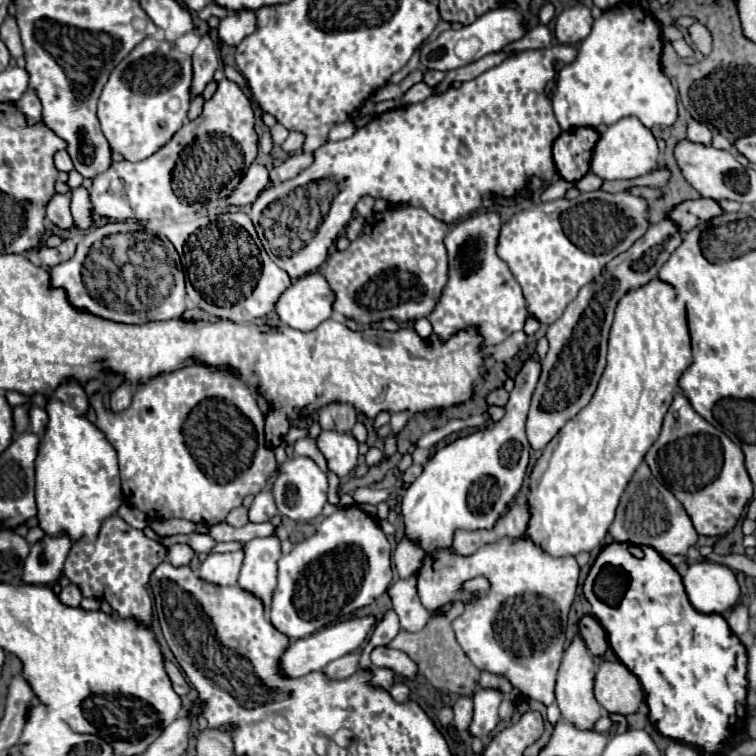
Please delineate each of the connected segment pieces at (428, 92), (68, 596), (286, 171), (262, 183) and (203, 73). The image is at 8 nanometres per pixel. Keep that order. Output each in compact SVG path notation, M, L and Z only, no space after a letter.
M423 81L415 84L404 94L400 102L402 105L423 102L433 94L434 88L429 87Z
M68 584L66 588L62 588L58 598L60 598L62 604L66 604L70 608L76 608L80 604L80 600L82 600L82 594L78 594L78 588L74 584Z
M312 152L294 154L294 156L290 156L286 162L282 162L280 166L276 166L276 168L270 170L270 180L282 182L282 180L288 180L288 178L294 178L294 176L298 176L304 168L308 168L312 162L314 162L314 154L312 154Z
M252 164L244 178L238 182L238 186L226 196L226 202L230 206L246 206L252 204L258 194L266 188L268 184L268 170L260 164Z
M202 36L198 48L194 50L194 54L192 54L192 68L194 68L194 76L192 76L190 94L192 94L192 98L196 98L196 96L202 94L202 90L212 80L212 76L214 76L214 72L218 68L216 48L214 48L210 36Z

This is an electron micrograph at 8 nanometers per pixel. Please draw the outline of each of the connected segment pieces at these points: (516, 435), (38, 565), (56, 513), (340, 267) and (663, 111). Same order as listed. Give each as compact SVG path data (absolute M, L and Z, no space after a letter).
M532 356L516 376L516 384L514 384L514 388L510 392L510 400L506 404L506 416L500 422L488 424L484 430L478 430L466 438L458 438L456 442L440 448L424 464L424 472L402 494L400 506L402 506L402 516L406 522L406 536L410 540L418 540L424 552L432 552L438 548L450 548L454 530L458 530L458 528L462 528L462 530L492 530L496 526L496 520L508 508L510 500L522 488L526 468L528 468L528 452L530 452L524 424L528 418L530 396L536 388L538 374L540 374L540 362L536 360L536 356Z
M66 534L44 536L32 544L24 564L22 580L26 584L54 584L62 576L64 562L68 558L72 540Z
M46 396L46 414L48 424L36 458L36 506L40 528L46 534L66 530L72 540L80 536L94 538L102 520L114 514L122 504L118 454L94 422L56 396Z
M396 206L366 220L360 238L346 250L334 250L322 266L334 302L332 310L360 326L372 326L386 318L412 322L428 316L446 284L444 234L448 226L424 208Z
M622 2L616 8L604 10L598 20L594 20L592 32L578 46L578 56L572 64L566 64L556 78L556 90L552 94L552 108L562 130L570 128L600 128L612 126L620 118L636 116L648 130L662 132L674 126L678 118L678 92L670 84L670 78L664 74L662 64L662 30L652 12L644 10L638 4Z

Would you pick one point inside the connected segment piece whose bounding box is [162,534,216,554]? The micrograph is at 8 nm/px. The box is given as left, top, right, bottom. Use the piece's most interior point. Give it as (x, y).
(204, 543)

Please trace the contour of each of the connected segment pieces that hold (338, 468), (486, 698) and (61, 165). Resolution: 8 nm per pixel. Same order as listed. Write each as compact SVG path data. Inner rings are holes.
M322 430L316 438L316 446L324 454L328 468L340 478L346 478L354 470L358 460L358 442L352 434Z
M476 690L472 698L474 698L474 718L472 718L468 732L474 738L484 738L500 722L498 706L502 700L502 692L498 692L498 690Z
M60 150L60 152L54 154L54 164L56 164L56 168L58 168L60 172L72 172L72 170L74 170L72 160L70 160L70 156L68 156L66 150Z

